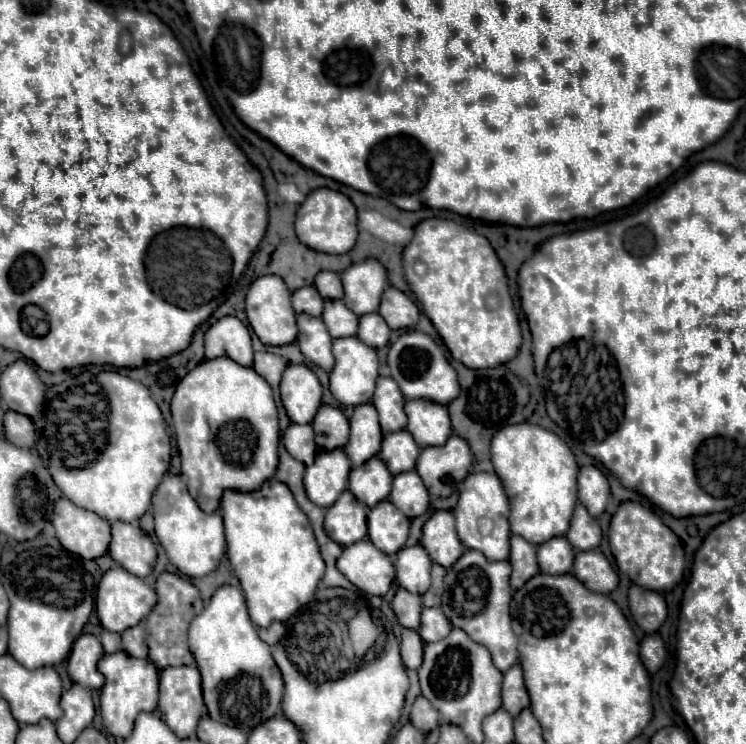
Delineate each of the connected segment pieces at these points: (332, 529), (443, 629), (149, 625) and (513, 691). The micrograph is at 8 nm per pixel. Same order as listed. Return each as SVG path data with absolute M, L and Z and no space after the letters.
M346 490L336 500L336 506L330 506L326 510L324 530L334 542L340 542L340 546L350 546L366 538L366 506L362 502L356 502L354 494Z
M424 608L422 610L422 626L418 628L420 638L424 642L438 642L440 638L446 638L452 630L452 624L444 616L440 608Z
M164 572L164 574L158 576L156 594L158 594L158 604L154 606L152 614L146 618L146 632L148 632L150 644L154 648L160 646L164 650L164 654L166 654L164 658L160 658L158 668L166 668L166 666L194 666L196 662L194 662L194 658L192 658L192 654L188 650L186 632L188 632L190 620L204 608L204 602L200 598L198 588L188 578Z
M514 664L510 670L504 672L504 682L502 682L502 706L508 710L512 716L518 716L520 710L530 706L530 698L524 686L524 676L522 668Z

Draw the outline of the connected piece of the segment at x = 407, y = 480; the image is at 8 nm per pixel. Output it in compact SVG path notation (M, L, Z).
M416 470L398 474L392 482L392 494L388 498L400 512L408 518L416 518L426 514L428 510L428 490Z

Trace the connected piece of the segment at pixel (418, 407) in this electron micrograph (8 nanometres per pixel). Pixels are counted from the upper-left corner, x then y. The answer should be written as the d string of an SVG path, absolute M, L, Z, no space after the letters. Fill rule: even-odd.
M406 400L404 410L408 414L408 432L416 438L418 446L444 446L452 436L446 406L436 406L434 402L424 400Z

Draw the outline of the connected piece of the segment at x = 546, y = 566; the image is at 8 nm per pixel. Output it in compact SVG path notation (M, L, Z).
M552 538L538 546L538 562L544 574L568 574L574 562L574 548L566 538Z

